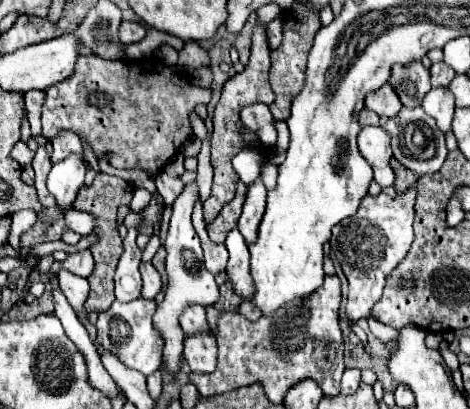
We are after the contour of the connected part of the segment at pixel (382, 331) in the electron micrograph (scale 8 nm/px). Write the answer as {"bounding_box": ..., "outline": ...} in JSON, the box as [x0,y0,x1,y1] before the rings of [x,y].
{"bounding_box":[368,318,398,342],"outline":[[[368,318],[368,326],[370,326],[372,334],[374,334],[376,338],[380,338],[382,342],[388,342],[388,340],[392,340],[392,338],[398,334],[394,328],[390,328],[390,326],[386,326],[386,324],[380,324],[376,318]]]}

